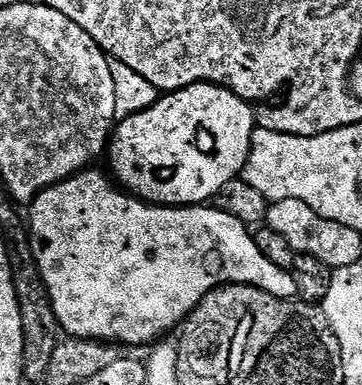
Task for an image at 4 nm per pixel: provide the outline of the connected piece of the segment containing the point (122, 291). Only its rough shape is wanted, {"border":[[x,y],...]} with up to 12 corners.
{"border":[[83,171],[34,198],[59,326],[157,342],[220,285],[298,278],[209,204]]}

